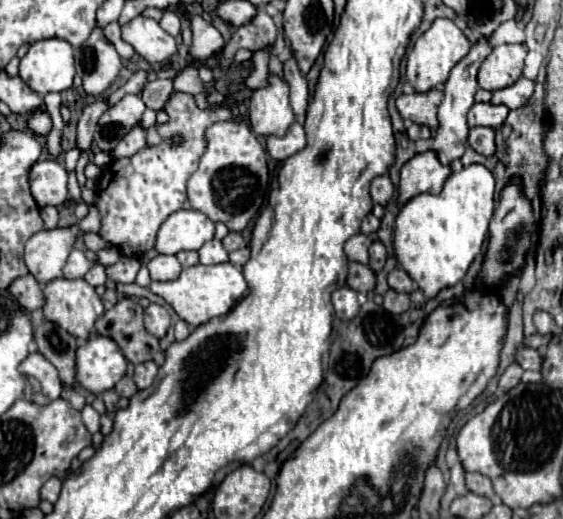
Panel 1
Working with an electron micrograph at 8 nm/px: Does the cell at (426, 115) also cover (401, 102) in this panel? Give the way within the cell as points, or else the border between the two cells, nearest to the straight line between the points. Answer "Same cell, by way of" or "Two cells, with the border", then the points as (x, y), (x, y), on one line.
Same cell, by way of (405, 111)

